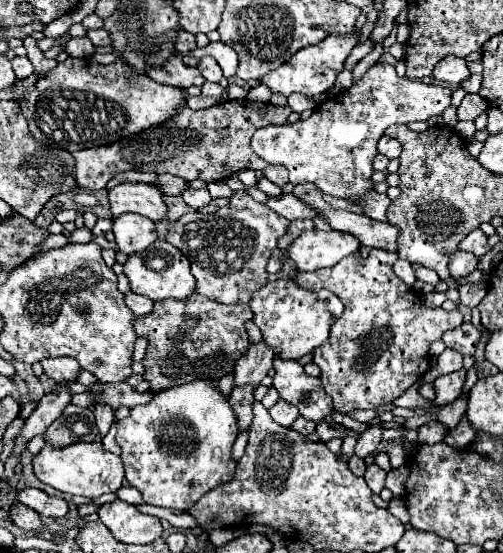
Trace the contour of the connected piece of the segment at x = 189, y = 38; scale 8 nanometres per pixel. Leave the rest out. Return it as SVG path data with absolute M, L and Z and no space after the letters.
M182 31L174 43L176 43L176 51L180 51L180 53L190 53L198 47L196 45L196 35L192 35L188 31Z

